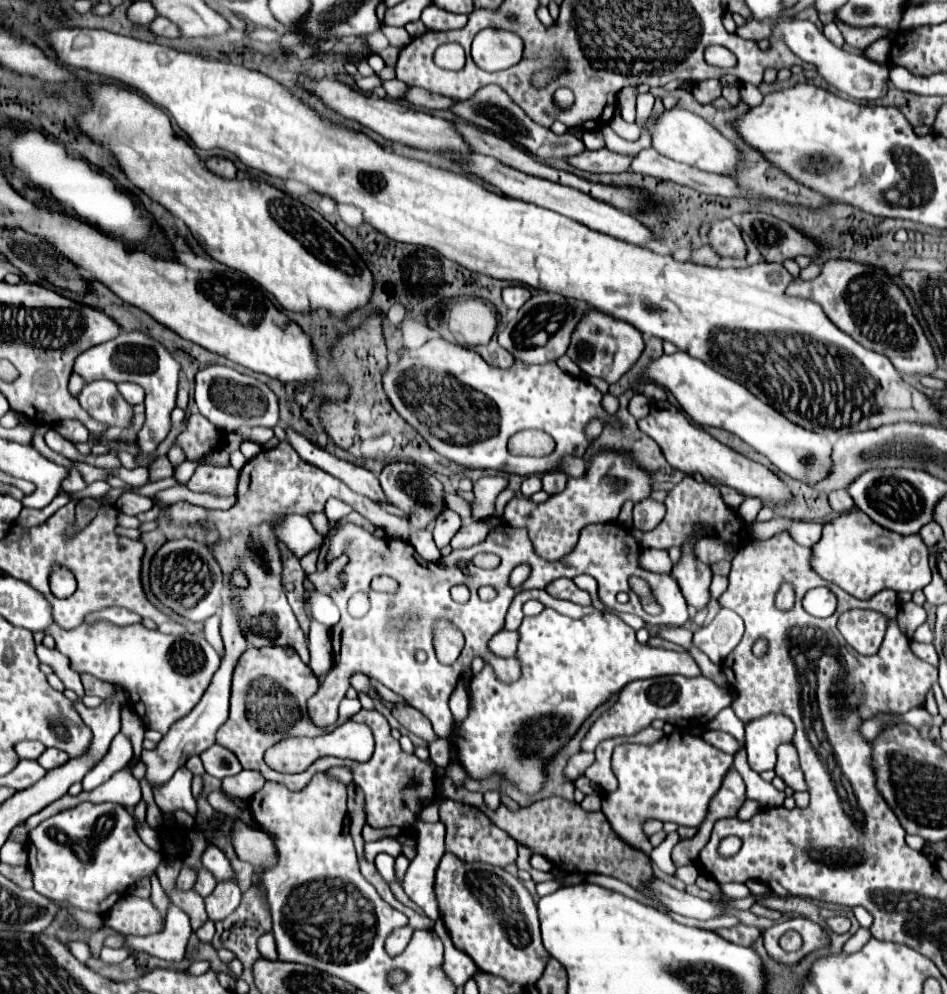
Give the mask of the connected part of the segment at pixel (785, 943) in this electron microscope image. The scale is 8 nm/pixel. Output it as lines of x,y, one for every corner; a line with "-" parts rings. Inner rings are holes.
788,931
782,936
780,945
787,952
797,951
802,946
802,938
799,933

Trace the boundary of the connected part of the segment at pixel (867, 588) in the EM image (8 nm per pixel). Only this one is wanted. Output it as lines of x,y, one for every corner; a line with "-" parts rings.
856,508
824,524
822,538
812,546
810,566
820,578
840,586
858,600
868,600
884,588
916,592
930,582
928,548
922,544
922,538
918,534
902,536
890,532
870,522
868,516

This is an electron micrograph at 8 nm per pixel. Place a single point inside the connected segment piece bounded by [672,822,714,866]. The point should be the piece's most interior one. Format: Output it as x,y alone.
684,852

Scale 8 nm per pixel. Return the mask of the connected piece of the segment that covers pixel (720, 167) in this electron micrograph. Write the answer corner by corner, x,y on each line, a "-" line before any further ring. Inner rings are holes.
674,108
674,110
664,110
658,118
648,116
648,120
642,124
642,130
646,130
652,138
652,148
658,150
662,156
694,166
704,172
714,172
714,174
732,174
738,168
738,150
734,144
730,144
716,128
712,128
704,118

